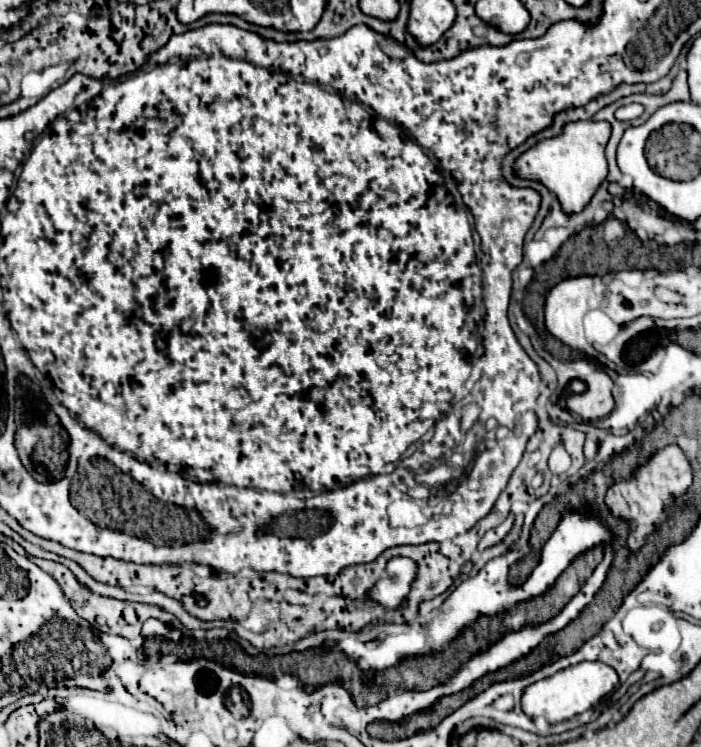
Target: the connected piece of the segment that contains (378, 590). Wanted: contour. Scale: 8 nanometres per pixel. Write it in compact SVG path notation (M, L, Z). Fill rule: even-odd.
M395 557L387 563L383 579L373 587L371 597L385 607L399 607L399 603L407 597L409 585L415 577L415 563L407 557Z

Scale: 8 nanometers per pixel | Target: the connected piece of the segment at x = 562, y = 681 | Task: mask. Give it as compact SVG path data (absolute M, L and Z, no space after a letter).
M581 661L577 665L569 665L557 671L551 677L535 681L523 689L521 705L529 717L545 717L549 723L559 723L571 719L589 707L593 707L601 697L605 697L617 685L619 677L613 667L603 661Z

